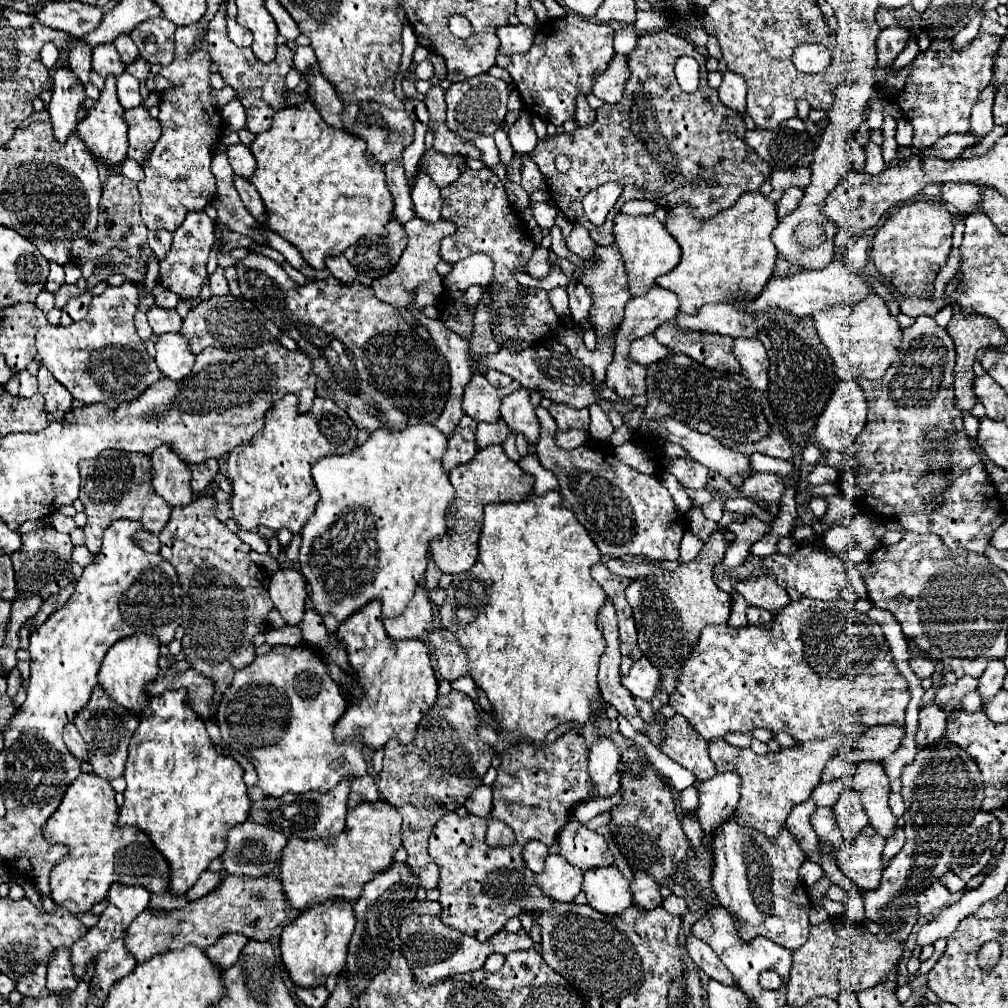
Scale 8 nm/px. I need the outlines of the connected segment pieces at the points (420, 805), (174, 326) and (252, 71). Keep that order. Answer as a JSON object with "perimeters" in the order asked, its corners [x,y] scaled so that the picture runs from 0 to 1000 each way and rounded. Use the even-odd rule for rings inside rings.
{"perimeters":[[[[448,685],[442,690],[435,690],[427,706],[431,708],[421,708],[421,712],[415,718],[417,724],[405,740],[395,740],[387,736],[381,742],[381,764],[377,766],[377,774],[375,774],[377,788],[399,810],[399,839],[405,845],[405,859],[409,867],[413,867],[417,879],[423,883],[433,881],[435,877],[435,859],[425,849],[425,831],[429,827],[429,821],[442,806],[448,806],[454,800],[458,800],[458,796],[462,794],[462,788],[478,778],[478,770],[486,762],[486,756],[490,750],[490,744],[484,738],[480,738],[472,726],[474,708],[472,708],[468,692],[464,692],[458,687]]],[[[157,304],[147,306],[147,319],[149,319],[155,333],[167,331],[167,329],[177,331],[179,323],[181,323],[181,315],[177,313],[175,308],[163,308]]],[[[220,4],[218,10],[216,10],[216,14],[212,16],[212,20],[209,20],[206,24],[206,54],[208,54],[209,60],[212,60],[216,63],[216,71],[222,77],[222,81],[234,89],[234,97],[242,103],[244,115],[246,115],[244,127],[250,133],[258,133],[258,131],[264,131],[268,127],[270,115],[276,109],[284,107],[284,97],[282,97],[282,93],[286,91],[286,87],[284,87],[284,73],[290,69],[290,52],[282,44],[282,46],[276,48],[278,56],[274,56],[268,63],[258,62],[252,56],[250,50],[230,46],[224,30],[224,15],[224,8]],[[280,48],[284,48],[284,58],[280,56],[280,52],[282,52]]]]}

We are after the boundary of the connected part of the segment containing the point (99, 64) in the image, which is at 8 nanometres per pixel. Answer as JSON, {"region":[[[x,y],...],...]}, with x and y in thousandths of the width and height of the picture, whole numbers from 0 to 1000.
{"region":[[[113,44],[93,48],[93,52],[91,52],[91,67],[101,77],[105,77],[105,75],[115,75],[117,77],[125,69],[123,62],[119,62],[119,56],[117,56]]]}

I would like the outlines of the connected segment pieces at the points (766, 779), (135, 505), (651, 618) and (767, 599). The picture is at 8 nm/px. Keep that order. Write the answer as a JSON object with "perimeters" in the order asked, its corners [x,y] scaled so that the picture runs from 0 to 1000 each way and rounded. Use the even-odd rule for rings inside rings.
{"perimeters":[[[[847,716],[845,722],[847,722],[845,728],[825,728],[823,732],[804,734],[804,736],[794,738],[792,742],[778,742],[772,748],[762,746],[760,750],[752,750],[744,742],[724,740],[720,734],[702,736],[702,748],[706,756],[710,758],[710,764],[712,766],[730,764],[730,768],[736,774],[734,794],[730,800],[732,817],[740,821],[750,821],[760,831],[768,831],[770,827],[774,827],[786,802],[798,796],[800,792],[804,792],[806,784],[813,776],[813,768],[819,756],[827,750],[827,746],[833,744],[837,736],[851,734],[859,726],[859,720],[853,720],[851,716]]],[[[105,446],[97,454],[87,456],[81,460],[81,480],[79,480],[79,498],[83,500],[83,508],[87,512],[87,520],[83,522],[85,530],[85,544],[91,550],[99,548],[101,542],[101,528],[119,514],[135,516],[141,520],[141,528],[135,530],[135,538],[139,544],[147,548],[157,548],[159,538],[153,532],[167,520],[171,504],[153,490],[151,484],[151,470],[149,470],[149,454],[143,450],[127,450],[117,446]]],[[[708,528],[696,542],[690,556],[677,558],[669,567],[659,567],[655,571],[633,571],[621,583],[621,593],[627,601],[633,623],[635,645],[655,665],[657,687],[661,688],[667,688],[673,665],[690,641],[694,625],[702,619],[718,619],[724,611],[724,591],[706,575],[706,565],[712,558],[716,558],[720,544],[722,538],[718,532]]],[[[764,569],[756,573],[736,575],[728,581],[728,585],[736,589],[744,601],[764,605],[764,609],[772,609],[778,601],[784,599],[782,587],[776,581],[772,581]]]]}

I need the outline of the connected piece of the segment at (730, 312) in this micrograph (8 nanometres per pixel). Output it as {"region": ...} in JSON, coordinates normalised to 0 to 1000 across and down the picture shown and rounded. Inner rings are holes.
{"region":[[[700,302],[690,313],[673,310],[673,323],[683,327],[694,327],[694,329],[710,329],[726,335],[748,335],[750,333],[750,321],[748,315],[732,308],[724,302]]]}

